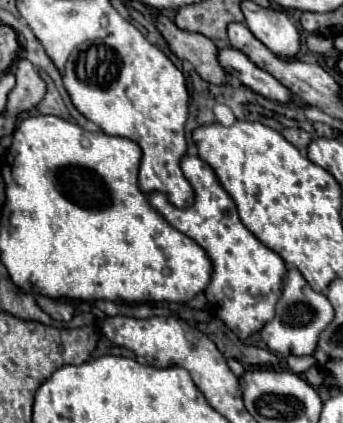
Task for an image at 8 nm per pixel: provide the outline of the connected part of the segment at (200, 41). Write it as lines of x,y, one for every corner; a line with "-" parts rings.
166,16
158,18
158,30
160,34
166,38
166,42
170,44
170,50
180,58
180,60
188,60
194,64
196,72
212,82
212,84
226,84
228,82
228,72
224,72
224,68
218,62
218,48
214,46
214,42
198,32
188,32
188,30
180,30
172,20
168,20

